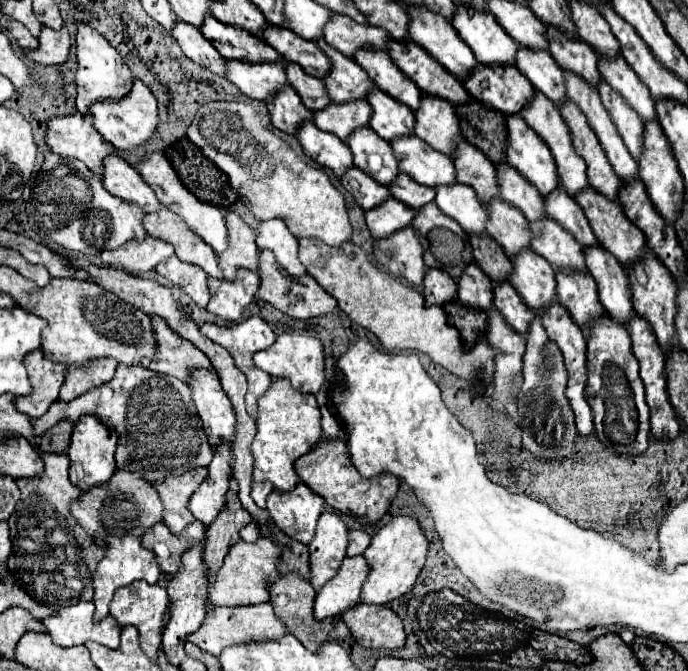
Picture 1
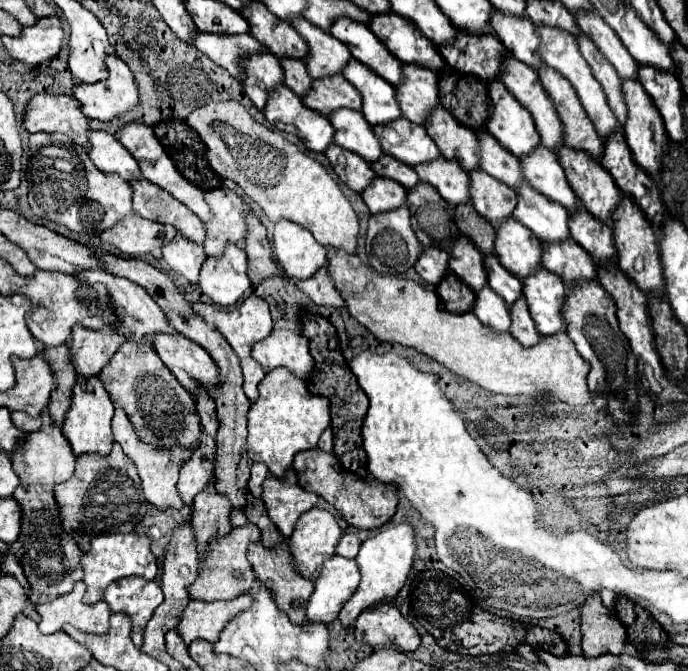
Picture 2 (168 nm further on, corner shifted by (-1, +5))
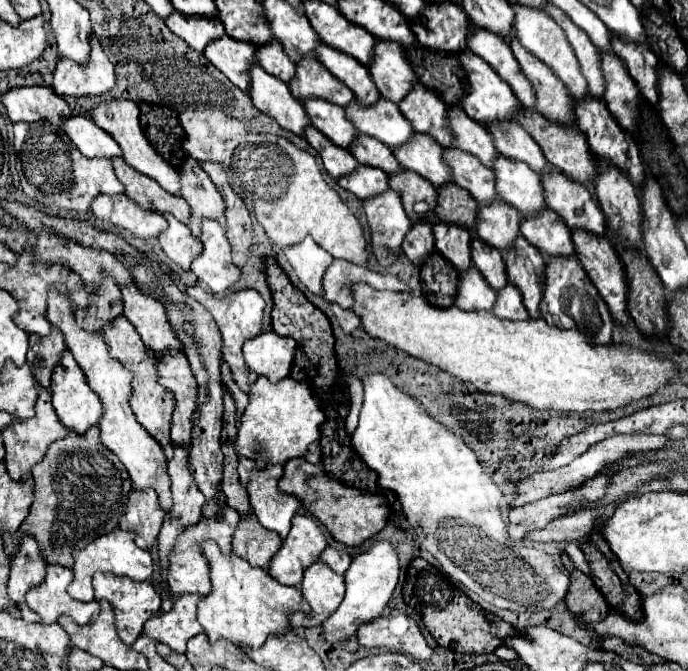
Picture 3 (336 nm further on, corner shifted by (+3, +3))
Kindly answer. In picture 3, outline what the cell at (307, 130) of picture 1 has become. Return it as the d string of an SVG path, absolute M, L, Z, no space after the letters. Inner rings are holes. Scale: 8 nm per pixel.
M260 65L250 67L250 89L248 95L254 107L268 117L276 119L282 129L296 135L304 135L308 125L308 115L300 101L296 101L284 81L266 73Z

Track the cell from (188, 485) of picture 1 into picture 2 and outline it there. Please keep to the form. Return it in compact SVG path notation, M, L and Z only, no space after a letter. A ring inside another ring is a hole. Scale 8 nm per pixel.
M116 407L114 419L112 419L112 433L114 433L114 441L120 443L124 453L136 463L138 475L142 479L142 489L144 489L144 495L146 495L148 503L156 505L158 509L168 509L168 507L182 509L184 503L180 503L180 497L176 495L176 481L178 481L178 475L180 475L180 467L186 461L186 455L190 455L190 451L184 451L182 447L172 447L170 451L164 451L164 449L142 443L136 437L132 425L128 423L128 417L124 415L124 411L120 411L120 407Z

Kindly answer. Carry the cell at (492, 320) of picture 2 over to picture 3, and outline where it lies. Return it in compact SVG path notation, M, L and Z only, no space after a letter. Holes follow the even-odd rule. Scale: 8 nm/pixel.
M472 265L468 271L460 273L458 279L458 293L454 305L464 311L478 311L478 309L492 309L496 301L496 291L486 283L482 273Z

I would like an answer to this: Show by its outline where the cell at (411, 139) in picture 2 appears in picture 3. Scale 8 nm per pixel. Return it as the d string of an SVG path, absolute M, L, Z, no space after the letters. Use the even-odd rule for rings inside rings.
M384 97L370 107L364 107L354 99L344 107L344 111L346 111L346 119L360 133L372 135L374 139L382 141L390 149L400 147L402 143L408 143L414 135L412 125L400 113L398 105Z

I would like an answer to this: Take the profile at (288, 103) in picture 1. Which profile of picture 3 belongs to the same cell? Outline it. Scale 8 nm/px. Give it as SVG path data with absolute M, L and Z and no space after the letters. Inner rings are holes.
M220 37L206 45L204 55L212 65L216 65L236 87L242 91L248 91L250 77L248 69L252 63L256 63L254 57L254 45L248 45L244 41L236 41L232 37Z

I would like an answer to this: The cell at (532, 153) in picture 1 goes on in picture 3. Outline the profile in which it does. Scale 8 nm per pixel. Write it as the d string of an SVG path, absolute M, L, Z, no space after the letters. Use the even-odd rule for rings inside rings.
M462 51L458 53L458 59L462 63L462 69L468 79L468 93L462 99L462 109L466 111L468 117L480 121L480 123L490 123L490 121L500 121L500 119L516 119L516 107L518 99L512 93L512 89L502 81L478 55L472 51Z

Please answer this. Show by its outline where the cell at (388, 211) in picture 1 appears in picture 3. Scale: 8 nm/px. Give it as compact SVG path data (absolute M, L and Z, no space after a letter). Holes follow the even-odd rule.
M358 165L352 173L338 177L336 183L342 189L348 189L358 199L380 195L388 189L388 175L382 169L374 169L370 165Z

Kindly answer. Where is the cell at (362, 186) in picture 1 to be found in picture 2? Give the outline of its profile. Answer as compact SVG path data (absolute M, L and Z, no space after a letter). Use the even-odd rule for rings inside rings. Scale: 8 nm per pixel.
M338 145L328 147L326 157L336 173L344 173L342 181L356 193L362 193L376 179L376 173L364 159L360 159L356 153L350 153Z

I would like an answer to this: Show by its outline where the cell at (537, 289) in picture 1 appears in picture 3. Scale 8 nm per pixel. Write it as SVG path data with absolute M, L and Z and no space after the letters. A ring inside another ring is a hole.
M500 199L480 205L476 215L476 233L484 243L508 251L508 245L512 245L520 235L520 213Z

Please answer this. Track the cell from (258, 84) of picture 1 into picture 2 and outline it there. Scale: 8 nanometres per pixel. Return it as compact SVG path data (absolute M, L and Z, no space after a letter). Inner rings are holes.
M196 33L196 49L208 55L216 65L224 67L240 83L246 79L244 67L240 65L246 57L268 53L268 49L252 35L204 35Z

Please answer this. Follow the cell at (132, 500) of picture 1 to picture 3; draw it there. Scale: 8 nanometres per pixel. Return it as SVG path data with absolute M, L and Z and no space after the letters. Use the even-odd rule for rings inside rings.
M98 425L90 427L86 433L68 431L66 437L54 441L44 459L32 467L36 485L30 513L18 531L2 535L4 551L8 553L10 561L14 559L16 547L24 533L38 541L42 559L46 563L72 565L74 547L84 547L96 537L118 527L118 521L124 515L128 493L132 491L132 481L124 465L120 465L120 459L112 451L104 449L98 437Z

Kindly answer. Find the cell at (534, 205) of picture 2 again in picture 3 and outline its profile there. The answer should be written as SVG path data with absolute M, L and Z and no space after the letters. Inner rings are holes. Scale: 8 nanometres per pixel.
M498 153L492 171L498 197L516 207L522 215L536 215L546 207L542 181L538 173L532 171L528 165Z

